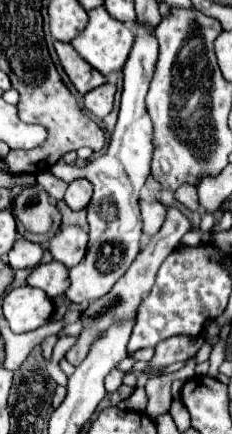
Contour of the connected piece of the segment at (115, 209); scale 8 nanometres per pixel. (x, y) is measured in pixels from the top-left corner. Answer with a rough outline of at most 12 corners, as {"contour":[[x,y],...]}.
{"contour":[[147,26],[123,68],[107,152],[49,168],[93,184],[75,304],[105,296],[141,250],[139,190],[151,174],[145,108],[159,46]]}

